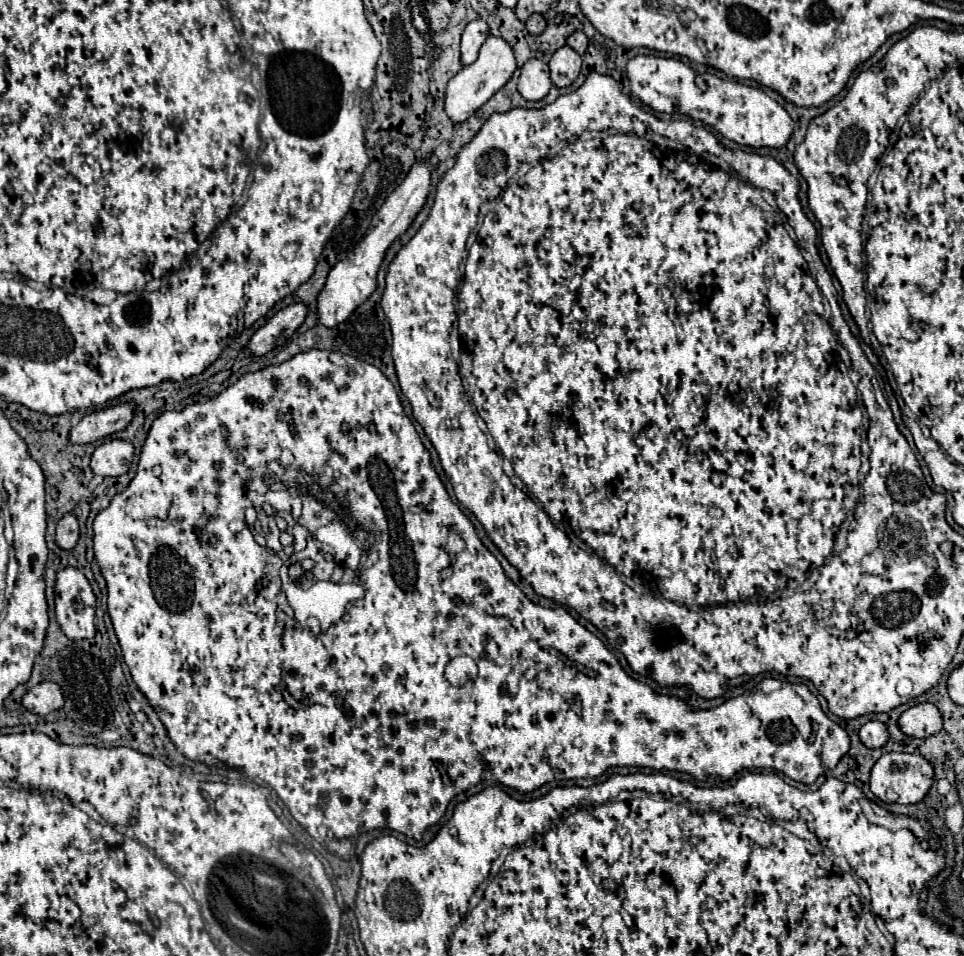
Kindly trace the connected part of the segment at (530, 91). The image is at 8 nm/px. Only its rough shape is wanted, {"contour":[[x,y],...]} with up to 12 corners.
{"contour":[[528,60],[518,78],[526,100],[540,100],[552,88],[546,62]]}

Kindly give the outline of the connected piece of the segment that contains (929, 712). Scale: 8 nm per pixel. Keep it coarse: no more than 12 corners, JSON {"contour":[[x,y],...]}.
{"contour":[[934,704],[910,706],[898,718],[906,736],[928,738],[942,728]]}

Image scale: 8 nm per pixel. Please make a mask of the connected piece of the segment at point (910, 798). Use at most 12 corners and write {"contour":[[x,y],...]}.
{"contour":[[888,752],[870,788],[882,802],[916,804],[934,784],[934,768],[916,752]]}

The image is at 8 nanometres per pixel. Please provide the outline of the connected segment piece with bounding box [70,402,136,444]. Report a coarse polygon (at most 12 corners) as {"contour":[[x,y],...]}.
{"contour":[[134,402],[86,414],[70,430],[74,444],[102,440],[136,416]]}

